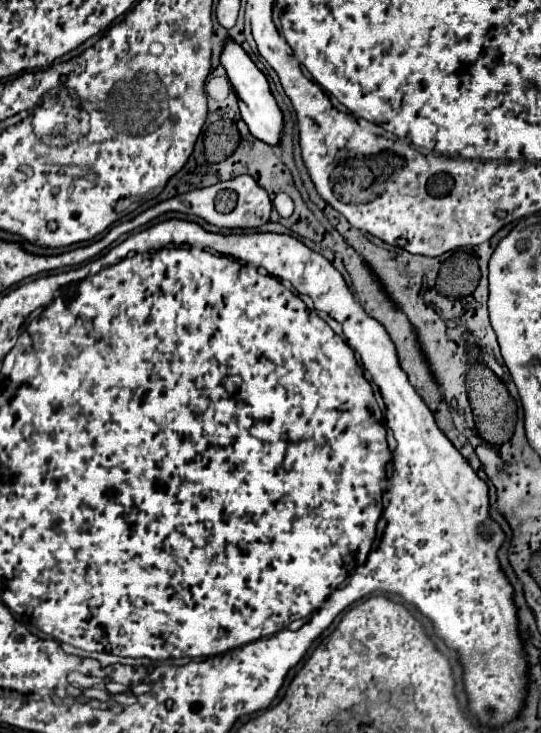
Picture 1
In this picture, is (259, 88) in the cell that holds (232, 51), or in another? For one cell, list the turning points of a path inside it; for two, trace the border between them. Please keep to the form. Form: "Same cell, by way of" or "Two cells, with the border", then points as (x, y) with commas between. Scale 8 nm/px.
Same cell, by way of (242, 72)

